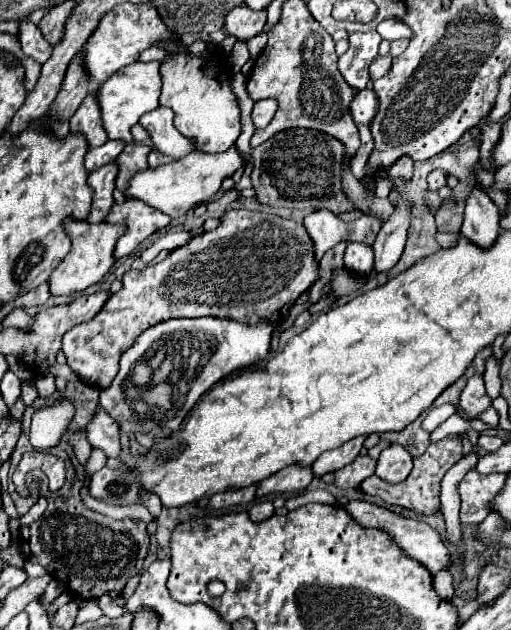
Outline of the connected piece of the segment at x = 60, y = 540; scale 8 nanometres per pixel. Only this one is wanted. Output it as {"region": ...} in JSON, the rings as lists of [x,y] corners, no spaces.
{"region":[[[71,425],[65,431],[61,445],[47,449],[65,461],[67,481],[55,491],[47,493],[49,507],[35,523],[19,529],[19,545],[23,557],[31,563],[39,563],[47,573],[61,581],[71,597],[77,601],[95,601],[101,595],[119,595],[127,579],[143,569],[143,555],[149,549],[149,533],[141,519],[109,519],[83,503],[81,489],[85,481],[85,469],[79,465],[73,447],[69,445]]]}

